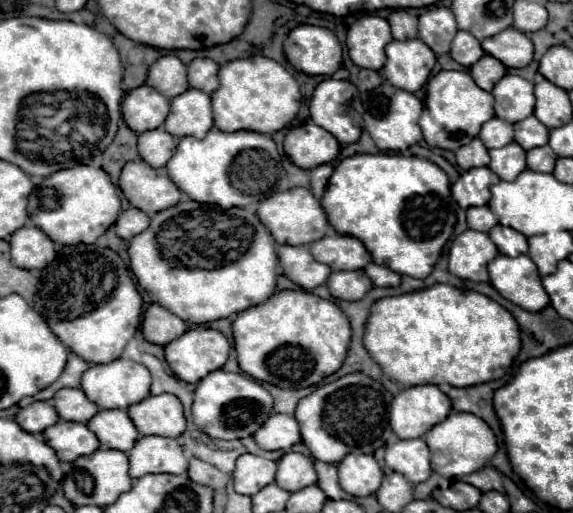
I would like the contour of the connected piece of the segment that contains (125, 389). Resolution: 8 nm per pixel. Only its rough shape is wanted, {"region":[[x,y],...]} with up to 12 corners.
{"region":[[118,358],[84,372],[100,408],[126,410],[150,396],[146,366]]}

